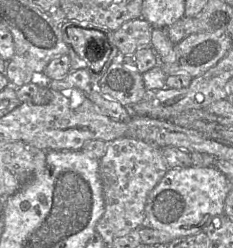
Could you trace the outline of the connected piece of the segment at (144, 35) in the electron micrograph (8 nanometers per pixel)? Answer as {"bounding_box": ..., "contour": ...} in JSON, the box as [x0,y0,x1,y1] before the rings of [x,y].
{"bounding_box":[113,17,152,56],"contour":[[[141,17],[127,21],[113,31],[113,44],[121,56],[131,55],[138,49],[151,46],[152,28]]]}

